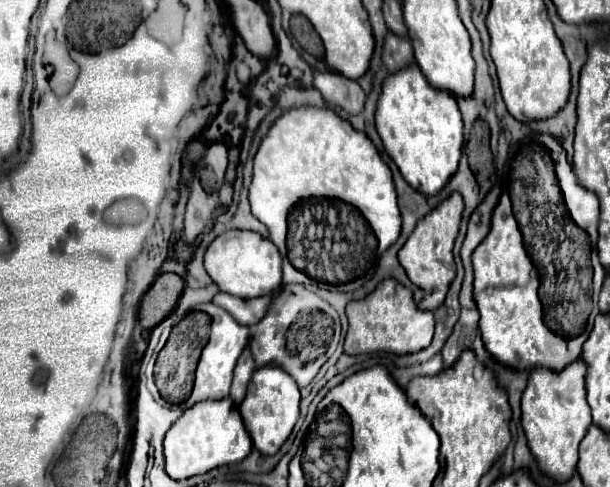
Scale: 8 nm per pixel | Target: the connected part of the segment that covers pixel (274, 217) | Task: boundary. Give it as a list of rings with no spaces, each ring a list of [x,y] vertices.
[[[301,105],[287,109],[263,137],[253,157],[253,179],[249,185],[251,213],[267,225],[269,239],[277,245],[283,259],[283,283],[313,283],[311,277],[293,269],[285,253],[285,217],[289,205],[297,197],[345,197],[353,201],[377,235],[381,251],[385,251],[401,231],[401,215],[397,213],[397,193],[387,163],[371,139],[351,127],[347,119],[329,107]]]

